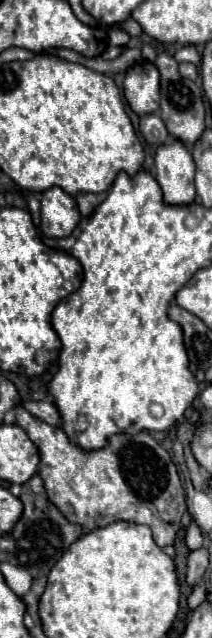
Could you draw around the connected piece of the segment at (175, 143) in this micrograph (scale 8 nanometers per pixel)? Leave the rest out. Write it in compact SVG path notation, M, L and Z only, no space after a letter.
M171 140L155 152L157 182L167 204L191 204L195 200L195 164L189 148L181 140Z

